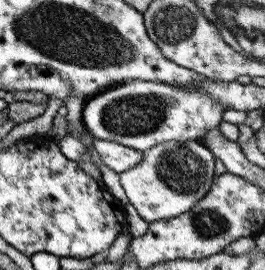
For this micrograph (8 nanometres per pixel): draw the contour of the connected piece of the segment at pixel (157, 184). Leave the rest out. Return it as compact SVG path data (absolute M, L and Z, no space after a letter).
M166 141L165 143L160 143L159 145L156 145L155 147L152 147L151 149L145 150L142 152L143 159L135 165L135 167L129 168L127 171L124 171L120 174L120 183L122 185L122 188L125 190L125 193L133 207L137 210L137 213L139 213L139 217L142 217L147 223L151 222L158 222L161 220L168 220L174 217L177 217L178 215L187 213L199 201L200 199L203 199L205 195L207 195L207 192L209 191L209 188L211 187L211 184L213 183L213 180L216 178L215 171L213 168L215 167L215 157L211 151L209 151L209 148L205 147L204 144L200 141Z

